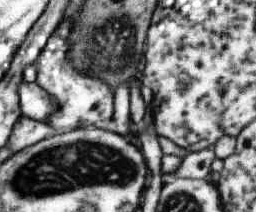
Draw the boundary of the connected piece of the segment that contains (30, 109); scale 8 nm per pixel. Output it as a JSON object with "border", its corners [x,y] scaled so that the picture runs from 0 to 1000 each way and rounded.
{"border":[[[82,382],[66,401],[86,542],[129,571],[172,575],[230,524],[230,486],[137,382]]]}

